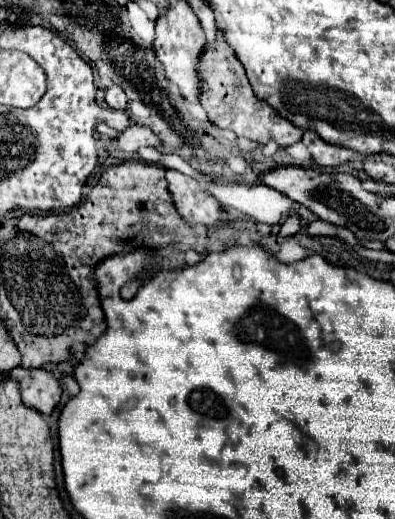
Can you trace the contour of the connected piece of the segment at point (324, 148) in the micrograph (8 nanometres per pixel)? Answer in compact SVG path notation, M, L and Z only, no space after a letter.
M307 129L303 135L303 145L309 149L309 153L313 155L315 163L325 165L325 167L335 167L341 163L347 163L353 155L353 151L345 149L345 147L337 147L337 145L329 145L325 143L315 131Z

